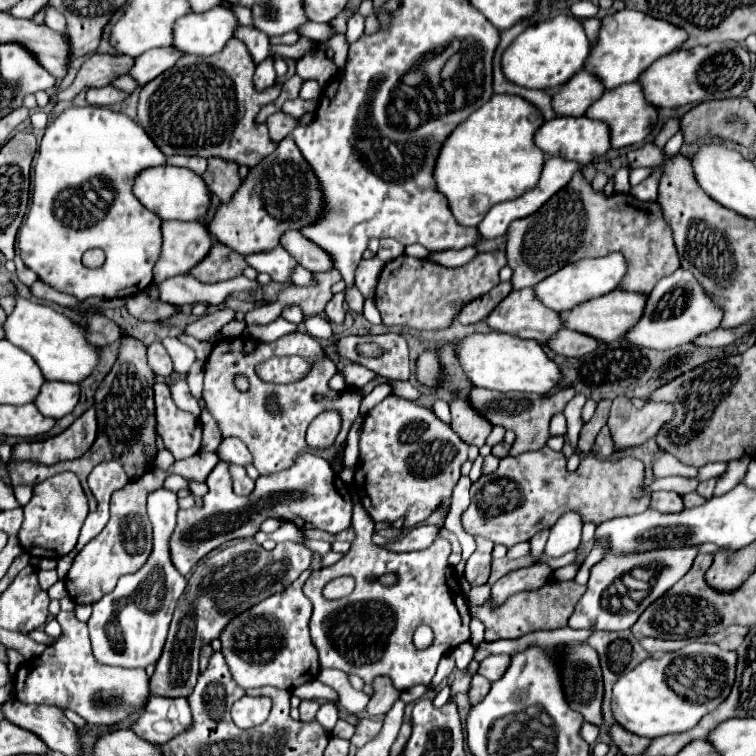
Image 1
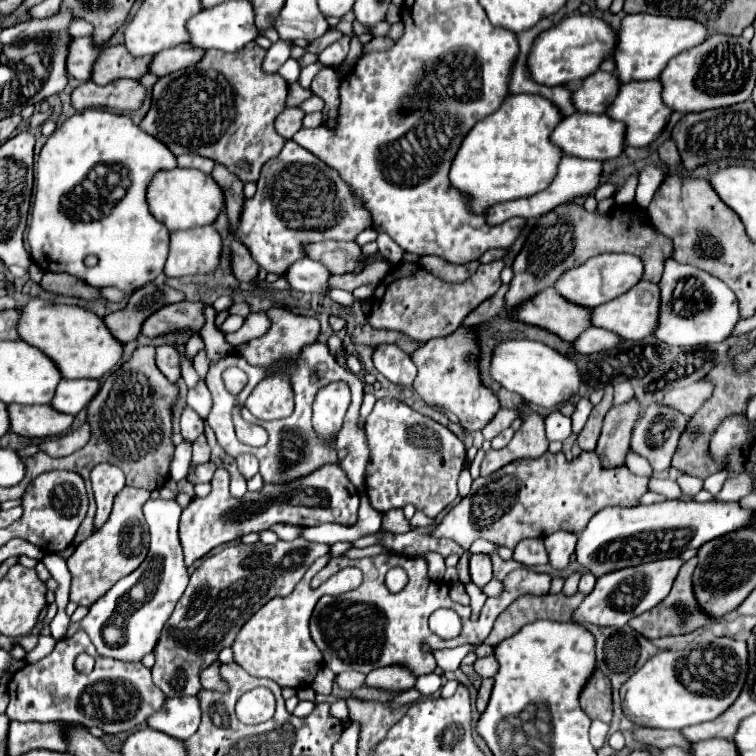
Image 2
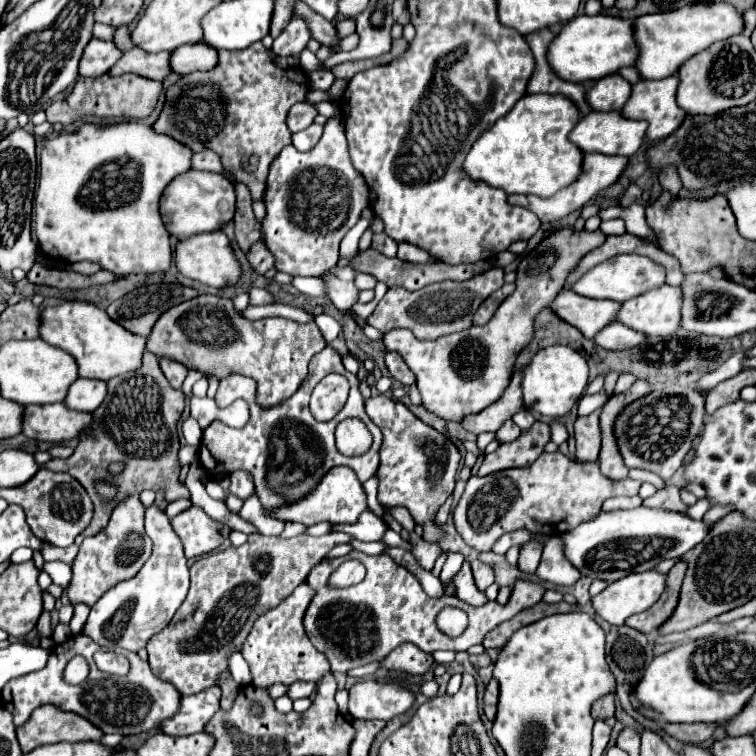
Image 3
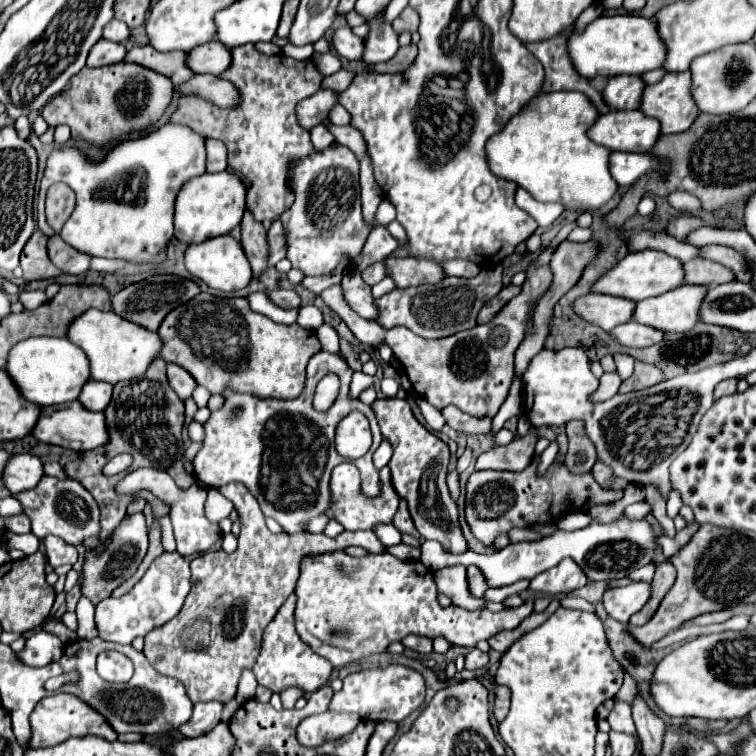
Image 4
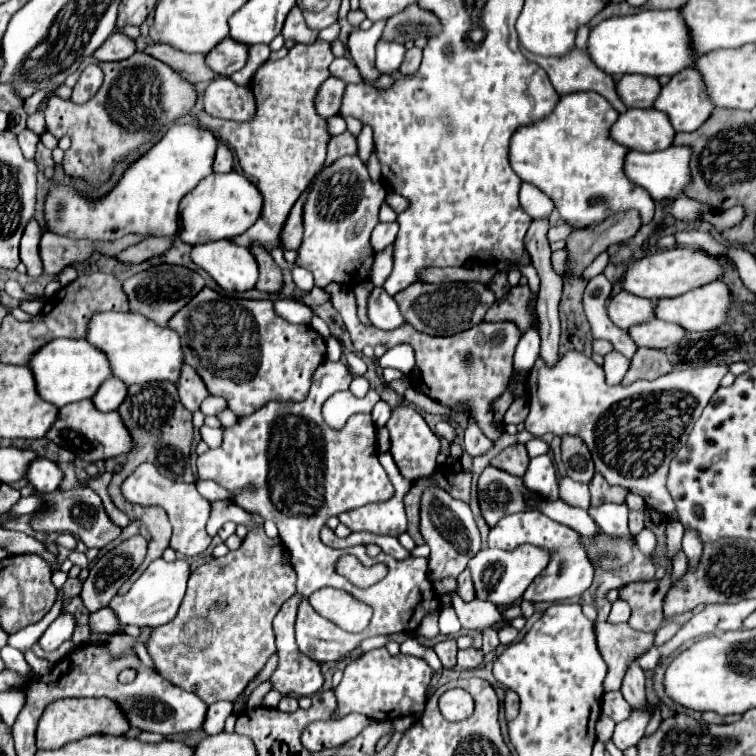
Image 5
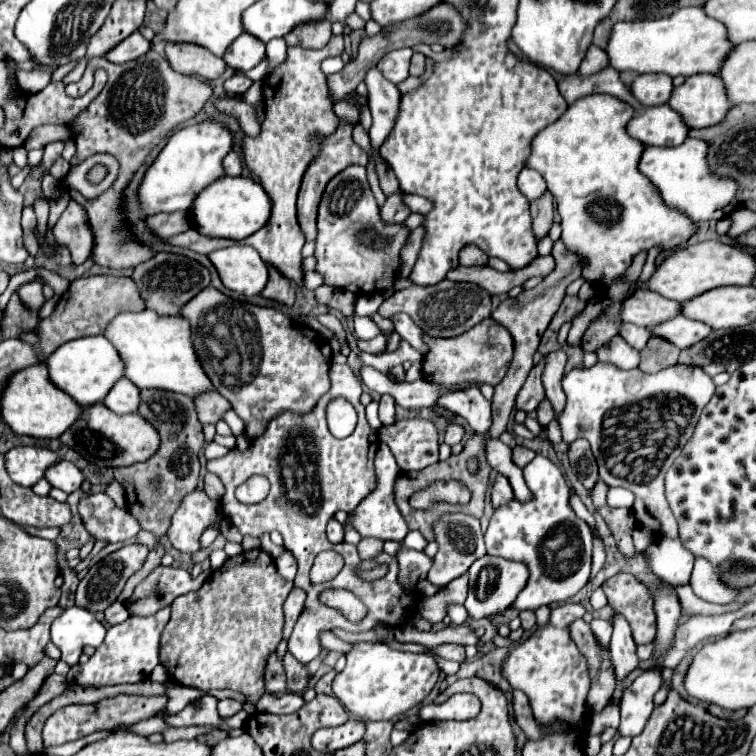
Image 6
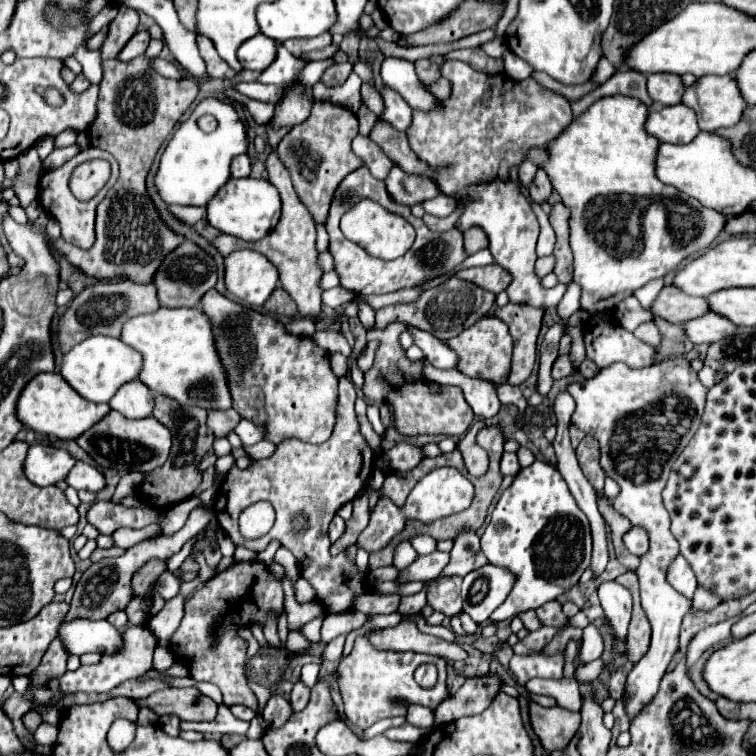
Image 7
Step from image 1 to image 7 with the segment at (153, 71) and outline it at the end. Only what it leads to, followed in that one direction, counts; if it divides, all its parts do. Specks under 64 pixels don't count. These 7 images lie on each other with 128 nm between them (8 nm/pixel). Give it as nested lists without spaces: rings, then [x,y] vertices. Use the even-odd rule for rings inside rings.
[[[258,34],[240,46],[238,60],[244,70],[264,72],[276,60],[276,54],[278,54],[278,42],[264,34]]]

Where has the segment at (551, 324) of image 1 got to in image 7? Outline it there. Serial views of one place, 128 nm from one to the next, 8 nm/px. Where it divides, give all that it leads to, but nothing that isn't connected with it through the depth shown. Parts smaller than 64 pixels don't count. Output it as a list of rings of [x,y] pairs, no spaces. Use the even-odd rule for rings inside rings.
[[[664,286],[652,306],[654,316],[662,316],[668,322],[676,322],[676,324],[686,324],[688,320],[708,314],[708,310],[710,304],[706,298],[690,296],[674,286]]]

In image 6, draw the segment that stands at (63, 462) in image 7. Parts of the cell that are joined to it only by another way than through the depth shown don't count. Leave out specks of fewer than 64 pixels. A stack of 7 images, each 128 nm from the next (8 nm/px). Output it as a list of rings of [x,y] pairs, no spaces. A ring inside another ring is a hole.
[[[16,446],[6,454],[8,472],[16,484],[34,486],[44,478],[46,470],[60,460],[60,456],[40,446]]]

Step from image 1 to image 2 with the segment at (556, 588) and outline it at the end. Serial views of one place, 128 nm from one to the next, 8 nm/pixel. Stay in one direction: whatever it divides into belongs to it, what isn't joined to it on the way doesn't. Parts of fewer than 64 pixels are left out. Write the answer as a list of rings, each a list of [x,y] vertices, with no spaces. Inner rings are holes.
[[[460,582],[454,583],[450,586],[449,596],[452,601],[464,606],[470,605],[470,597],[466,593],[463,584]],[[562,592],[546,594],[546,596],[522,596],[496,618],[494,628],[490,636],[484,640],[484,644],[496,646],[498,642],[516,634],[522,626],[536,620],[566,622],[572,618],[574,610],[580,606],[582,600],[584,600],[584,594],[580,592],[574,594],[572,598],[566,598]]]

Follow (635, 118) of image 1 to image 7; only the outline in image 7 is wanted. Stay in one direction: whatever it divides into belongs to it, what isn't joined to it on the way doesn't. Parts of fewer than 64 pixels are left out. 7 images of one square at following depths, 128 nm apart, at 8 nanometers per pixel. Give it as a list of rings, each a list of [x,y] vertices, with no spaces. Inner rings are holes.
[[[702,76],[692,86],[686,88],[682,102],[686,106],[690,106],[692,110],[696,110],[698,126],[700,126],[700,130],[706,130],[706,132],[736,126],[742,120],[744,110],[748,108],[734,76]]]

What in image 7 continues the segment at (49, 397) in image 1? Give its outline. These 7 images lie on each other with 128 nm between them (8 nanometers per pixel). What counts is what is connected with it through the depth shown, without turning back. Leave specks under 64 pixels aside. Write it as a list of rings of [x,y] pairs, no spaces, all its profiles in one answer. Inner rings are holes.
[[[132,380],[124,384],[124,388],[120,388],[120,392],[116,392],[108,404],[126,418],[146,418],[154,410],[154,392],[140,380]]]

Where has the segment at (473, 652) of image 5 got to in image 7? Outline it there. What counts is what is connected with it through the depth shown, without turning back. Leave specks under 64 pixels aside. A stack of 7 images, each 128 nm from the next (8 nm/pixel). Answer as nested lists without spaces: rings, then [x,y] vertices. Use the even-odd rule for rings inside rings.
[[[402,620],[398,626],[394,628],[386,628],[386,630],[376,630],[372,634],[366,636],[368,642],[378,648],[378,650],[396,650],[396,652],[422,652],[422,654],[432,654],[432,656],[440,656],[446,660],[464,660],[468,658],[466,650],[458,644],[440,640],[436,636],[428,636],[422,634],[412,622]]]

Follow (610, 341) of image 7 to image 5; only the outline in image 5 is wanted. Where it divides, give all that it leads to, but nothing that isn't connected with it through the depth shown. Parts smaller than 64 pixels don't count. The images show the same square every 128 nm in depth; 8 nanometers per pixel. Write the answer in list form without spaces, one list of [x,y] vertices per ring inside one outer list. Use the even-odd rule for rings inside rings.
[[[578,92],[562,96],[552,116],[532,126],[518,128],[510,140],[510,164],[514,172],[524,182],[544,190],[552,198],[560,218],[574,230],[600,224],[616,212],[626,210],[638,210],[642,224],[654,218],[652,196],[624,172],[628,148],[616,144],[610,136],[610,128],[618,116],[620,114],[604,96],[596,92]],[[612,350],[610,354],[604,356],[604,372],[606,372],[606,380],[608,384],[620,384],[624,374],[628,372],[630,360],[626,356],[622,356],[620,352]]]

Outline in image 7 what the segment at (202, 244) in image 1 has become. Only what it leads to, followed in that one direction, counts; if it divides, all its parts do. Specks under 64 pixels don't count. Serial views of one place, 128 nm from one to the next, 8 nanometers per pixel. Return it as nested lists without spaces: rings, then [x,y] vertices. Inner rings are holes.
[[[234,252],[226,256],[226,288],[242,302],[262,306],[278,288],[278,270],[258,252]]]

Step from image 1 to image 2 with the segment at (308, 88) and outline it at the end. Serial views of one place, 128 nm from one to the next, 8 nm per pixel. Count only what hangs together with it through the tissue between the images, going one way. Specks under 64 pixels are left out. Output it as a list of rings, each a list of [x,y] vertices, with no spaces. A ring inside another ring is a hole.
[[[314,62],[314,64],[310,64],[310,66],[306,66],[306,68],[302,68],[302,76],[300,76],[300,84],[302,86],[306,86],[306,88],[310,88],[310,82],[312,82],[312,78],[318,74],[318,70],[322,68],[324,64],[322,62]]]

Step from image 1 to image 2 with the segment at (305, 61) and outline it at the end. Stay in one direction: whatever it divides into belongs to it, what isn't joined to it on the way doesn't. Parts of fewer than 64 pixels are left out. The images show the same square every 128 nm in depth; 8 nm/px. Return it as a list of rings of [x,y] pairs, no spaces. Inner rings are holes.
[[[330,66],[322,68],[322,70],[314,76],[314,80],[312,80],[312,84],[310,84],[310,90],[326,102],[322,114],[324,114],[324,124],[326,124],[328,128],[332,128],[332,126],[338,122],[338,120],[336,120],[336,116],[338,116],[338,106],[340,106],[338,88],[340,88],[340,74],[338,74],[336,68],[330,68]]]

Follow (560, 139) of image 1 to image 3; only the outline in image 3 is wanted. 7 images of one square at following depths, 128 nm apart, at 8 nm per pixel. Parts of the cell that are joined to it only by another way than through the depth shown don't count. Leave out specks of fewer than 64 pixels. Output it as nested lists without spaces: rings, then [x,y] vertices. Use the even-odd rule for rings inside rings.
[[[590,112],[588,116],[582,116],[576,128],[570,132],[570,140],[586,154],[600,152],[610,156],[632,156],[644,144],[646,130],[648,124],[644,120],[630,120],[620,112]]]

